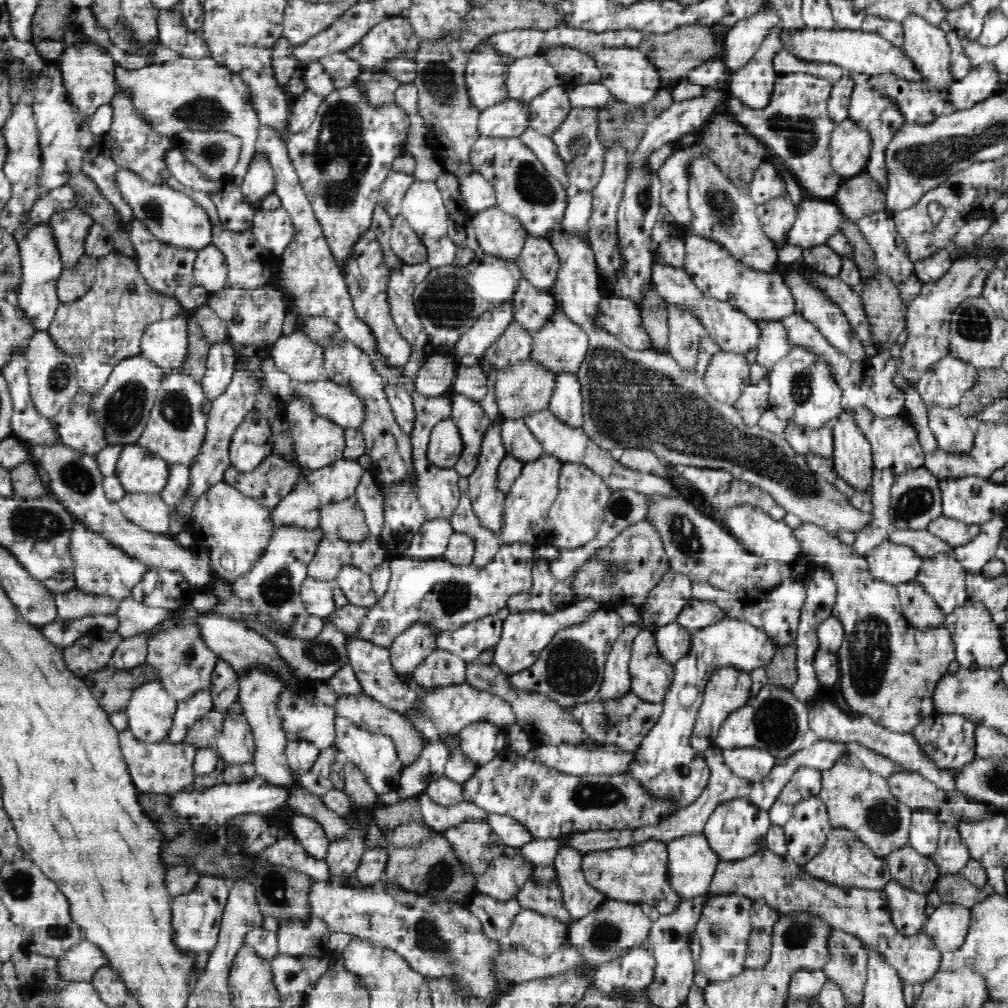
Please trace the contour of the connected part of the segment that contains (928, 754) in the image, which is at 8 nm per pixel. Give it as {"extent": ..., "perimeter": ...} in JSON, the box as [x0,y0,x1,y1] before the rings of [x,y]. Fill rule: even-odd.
{"extent":[910,712,978,772],"perimeter":[[[933,712],[917,723],[910,733],[925,755],[925,760],[932,761],[942,772],[944,769],[960,770],[976,755],[974,732],[978,724],[977,721],[961,720],[955,714]]]}

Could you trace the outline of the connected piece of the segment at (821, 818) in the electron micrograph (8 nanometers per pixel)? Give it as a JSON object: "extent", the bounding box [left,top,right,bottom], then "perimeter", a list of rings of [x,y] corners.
{"extent":[783,796,833,866],"perimeter":[[[814,796],[795,804],[792,817],[784,824],[783,828],[788,845],[787,856],[792,858],[796,864],[804,866],[821,853],[833,826],[830,823],[824,802],[819,796]]]}

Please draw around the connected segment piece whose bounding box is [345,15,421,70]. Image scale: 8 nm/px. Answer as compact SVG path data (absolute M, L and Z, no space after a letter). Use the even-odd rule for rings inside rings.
M392 16L373 26L357 43L348 47L345 53L350 60L356 61L365 69L372 70L373 67L383 66L391 58L410 57L414 59L420 40L413 31L408 17Z

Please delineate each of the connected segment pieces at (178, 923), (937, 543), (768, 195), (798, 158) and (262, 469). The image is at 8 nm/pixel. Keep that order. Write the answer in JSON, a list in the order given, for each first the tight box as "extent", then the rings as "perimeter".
[{"extent":[171,875,230,952],"perimeter":[[[199,875],[196,886],[186,894],[171,897],[173,946],[178,952],[211,952],[217,945],[219,930],[229,895],[230,883],[222,877]]]},{"extent":[886,527,954,557],"perimeter":[[[892,527],[886,540],[894,544],[909,546],[922,557],[933,557],[938,553],[952,553],[954,550],[927,530],[902,530]]]},{"extent":[748,161,786,205],"perimeter":[[[769,161],[761,164],[753,172],[748,191],[752,200],[760,205],[786,193],[786,185],[773,163]]]},{"extent":[728,72,843,200],"perimeter":[[[796,72],[777,75],[770,104],[764,108],[752,109],[728,96],[731,117],[770,148],[773,156],[808,190],[809,197],[820,200],[831,200],[843,180],[833,172],[829,160],[829,142],[835,127],[827,111],[832,87],[827,79]]]},{"extent":[222,454,300,510],"perimeter":[[[268,454],[252,471],[238,472],[230,464],[222,480],[235,486],[245,497],[256,499],[272,510],[297,484],[300,469],[277,454]]]}]

